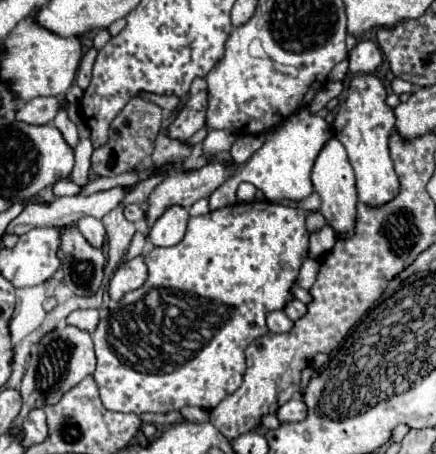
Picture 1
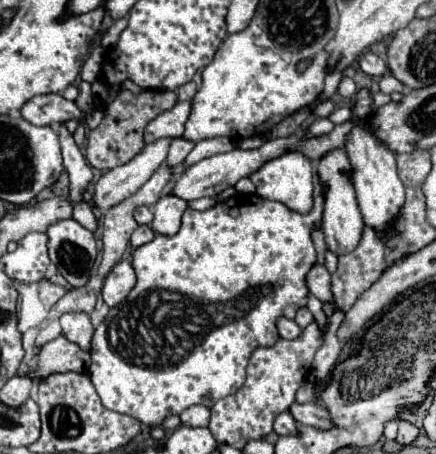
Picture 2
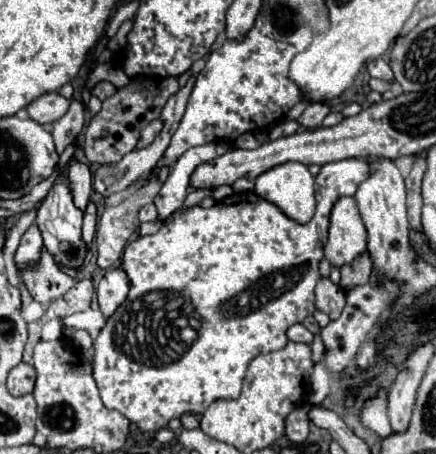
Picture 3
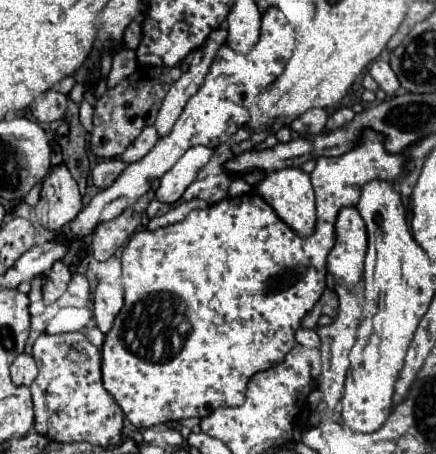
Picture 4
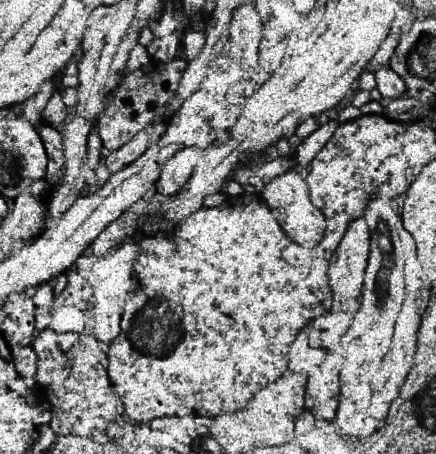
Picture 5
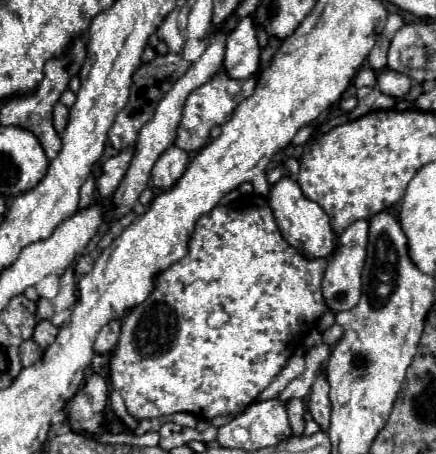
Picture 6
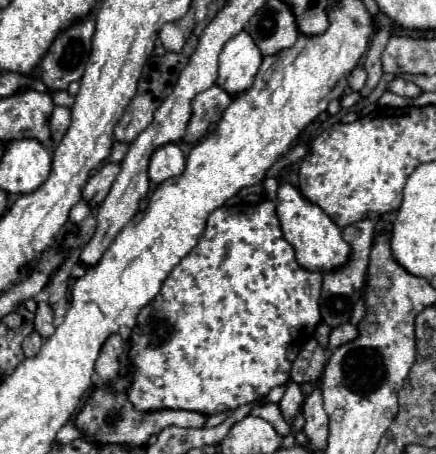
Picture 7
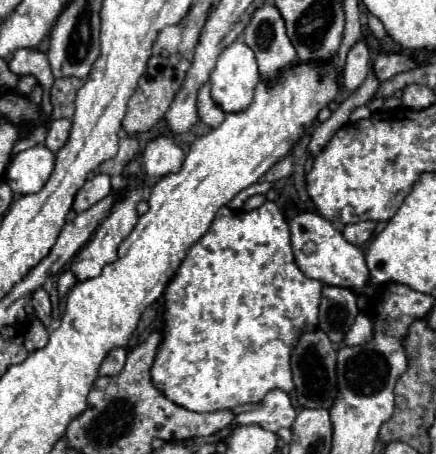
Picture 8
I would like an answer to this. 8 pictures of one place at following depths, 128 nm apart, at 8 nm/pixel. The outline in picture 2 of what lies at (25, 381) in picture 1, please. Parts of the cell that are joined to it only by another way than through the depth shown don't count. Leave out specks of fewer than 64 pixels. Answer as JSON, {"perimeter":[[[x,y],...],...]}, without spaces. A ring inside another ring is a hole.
{"perimeter":[[[58,336],[42,346],[38,354],[38,364],[28,372],[32,380],[44,380],[50,374],[66,372],[86,372],[90,364],[90,352],[82,350],[78,344],[70,342],[66,336]]]}

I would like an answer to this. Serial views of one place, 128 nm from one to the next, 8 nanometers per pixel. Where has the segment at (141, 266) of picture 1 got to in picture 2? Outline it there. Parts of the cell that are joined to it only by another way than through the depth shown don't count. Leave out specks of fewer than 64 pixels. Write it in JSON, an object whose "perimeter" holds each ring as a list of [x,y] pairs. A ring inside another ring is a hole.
{"perimeter":[[[130,260],[118,262],[104,280],[104,288],[102,288],[104,302],[110,308],[120,304],[128,296],[128,292],[134,288],[134,284],[136,284],[136,272],[132,262]]]}

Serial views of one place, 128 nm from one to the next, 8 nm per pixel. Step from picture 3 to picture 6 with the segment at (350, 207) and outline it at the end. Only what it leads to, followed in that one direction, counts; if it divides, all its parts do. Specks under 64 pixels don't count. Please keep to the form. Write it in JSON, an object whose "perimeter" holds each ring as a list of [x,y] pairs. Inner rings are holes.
{"perimeter":[[[358,220],[350,224],[336,240],[336,248],[328,260],[328,268],[322,280],[322,292],[326,298],[326,304],[334,312],[350,310],[356,306],[360,298],[360,288],[362,288],[362,268],[366,260],[366,244],[368,244],[368,220]]]}

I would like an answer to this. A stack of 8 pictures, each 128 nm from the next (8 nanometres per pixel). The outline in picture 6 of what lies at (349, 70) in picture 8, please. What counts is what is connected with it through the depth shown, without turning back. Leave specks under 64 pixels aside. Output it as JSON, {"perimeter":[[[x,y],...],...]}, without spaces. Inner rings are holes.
{"perimeter":[[[362,68],[358,72],[358,76],[354,78],[354,86],[362,88],[362,86],[374,86],[376,84],[376,72],[372,68]]]}

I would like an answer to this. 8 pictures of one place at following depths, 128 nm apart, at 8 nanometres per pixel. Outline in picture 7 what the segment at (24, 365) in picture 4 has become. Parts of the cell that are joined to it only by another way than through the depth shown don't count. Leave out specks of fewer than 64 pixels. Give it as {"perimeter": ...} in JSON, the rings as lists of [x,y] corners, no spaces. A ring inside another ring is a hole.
{"perimeter":[[[32,332],[24,342],[22,342],[22,350],[24,350],[24,356],[26,358],[32,358],[32,356],[36,356],[38,352],[40,352],[40,346],[42,346],[42,338],[36,334],[36,332]]]}

